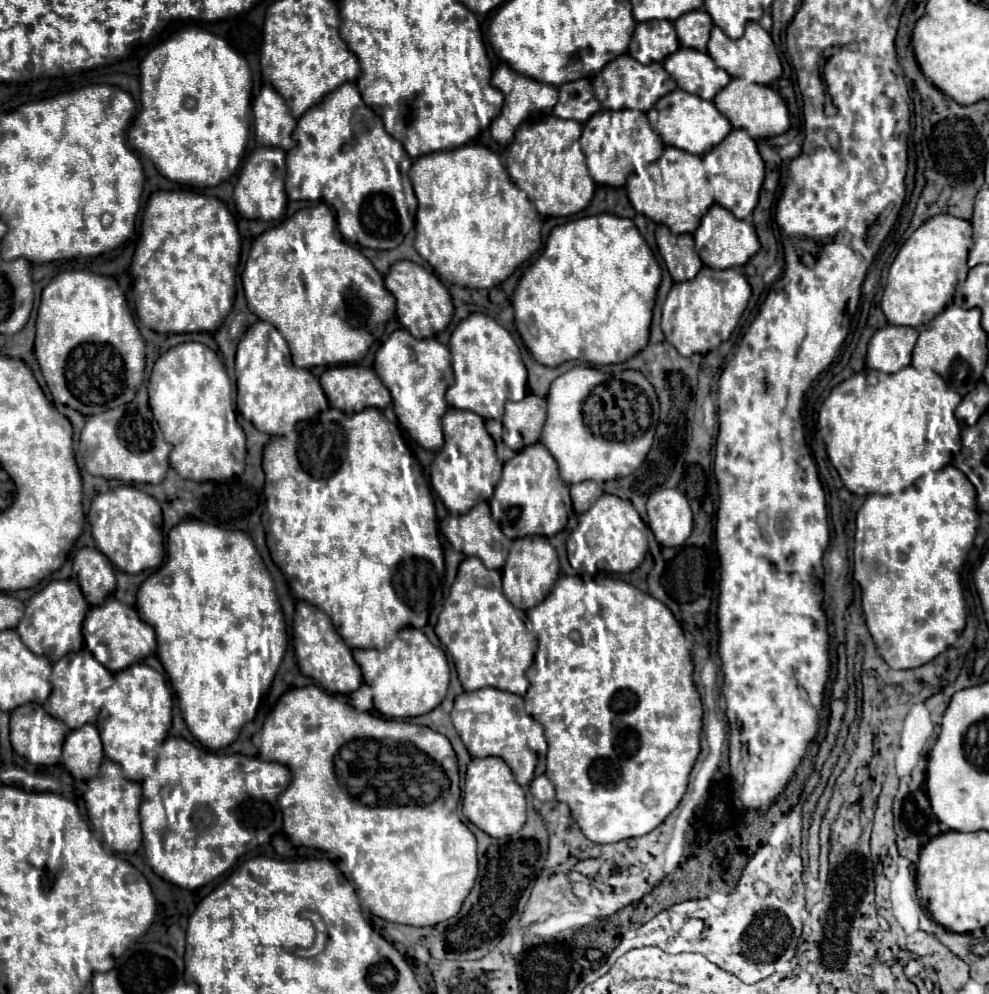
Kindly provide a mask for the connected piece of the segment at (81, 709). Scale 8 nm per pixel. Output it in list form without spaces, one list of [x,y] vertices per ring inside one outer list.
[[[82,649],[78,653],[62,657],[58,663],[54,663],[50,683],[52,683],[52,693],[46,701],[46,711],[54,715],[56,719],[62,719],[70,729],[78,729],[86,723],[96,723],[98,717],[98,707],[94,705],[96,695],[106,687],[112,685],[112,673],[102,667],[90,651]]]

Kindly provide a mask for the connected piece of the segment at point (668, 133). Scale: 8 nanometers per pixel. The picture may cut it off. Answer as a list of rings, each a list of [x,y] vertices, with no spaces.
[[[676,89],[670,95],[664,95],[658,103],[647,112],[649,123],[666,145],[690,151],[694,155],[704,155],[712,147],[716,147],[730,131],[730,121],[716,109],[712,101],[700,99],[698,95],[692,95],[688,91]]]

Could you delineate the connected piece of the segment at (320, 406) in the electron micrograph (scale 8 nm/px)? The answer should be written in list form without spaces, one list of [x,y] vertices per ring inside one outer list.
[[[256,321],[238,343],[236,377],[237,411],[268,435],[286,435],[298,421],[314,419],[329,407],[320,381],[308,369],[292,365],[286,341],[266,321]]]

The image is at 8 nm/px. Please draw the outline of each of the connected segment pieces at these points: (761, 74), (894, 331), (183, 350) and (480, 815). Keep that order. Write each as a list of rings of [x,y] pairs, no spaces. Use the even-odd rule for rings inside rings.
[[[750,21],[746,25],[746,33],[740,39],[730,39],[720,27],[712,27],[710,41],[708,41],[708,55],[718,63],[718,67],[726,69],[730,77],[746,79],[748,83],[770,85],[782,75],[782,65],[780,65],[780,59],[778,59],[778,53],[776,53],[770,33],[764,31],[754,21]]]
[[[886,325],[878,329],[868,343],[866,367],[882,373],[900,371],[902,367],[910,365],[916,339],[918,331],[914,327]]]
[[[180,343],[156,359],[148,381],[150,409],[166,441],[174,445],[170,465],[182,479],[218,481],[244,473],[246,435],[237,421],[232,390],[224,363],[202,343]]]
[[[500,757],[472,759],[464,779],[462,811],[470,823],[488,833],[490,837],[508,837],[522,829],[526,823],[526,797],[524,789],[514,781],[510,767]]]

